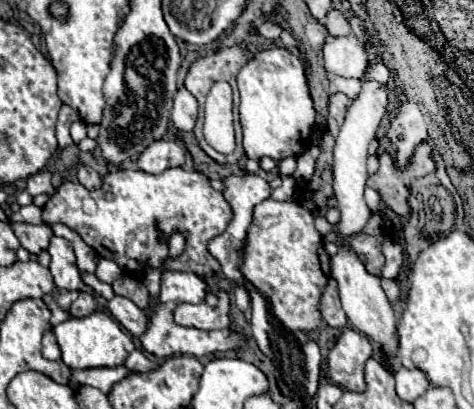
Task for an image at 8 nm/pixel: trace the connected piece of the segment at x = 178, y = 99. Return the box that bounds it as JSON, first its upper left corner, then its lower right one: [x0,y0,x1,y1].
[171,87,197,131]

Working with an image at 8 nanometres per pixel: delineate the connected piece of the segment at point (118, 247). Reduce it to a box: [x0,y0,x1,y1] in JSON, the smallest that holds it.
[43,167,231,277]

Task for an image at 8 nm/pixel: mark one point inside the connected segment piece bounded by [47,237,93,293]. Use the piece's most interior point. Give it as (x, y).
(65, 274)

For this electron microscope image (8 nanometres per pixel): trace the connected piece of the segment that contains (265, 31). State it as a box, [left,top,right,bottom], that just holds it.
[257,23,281,41]

